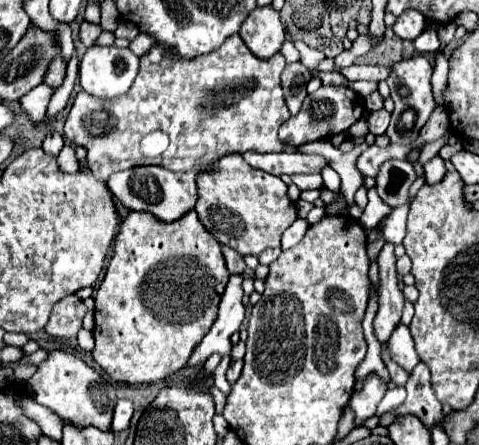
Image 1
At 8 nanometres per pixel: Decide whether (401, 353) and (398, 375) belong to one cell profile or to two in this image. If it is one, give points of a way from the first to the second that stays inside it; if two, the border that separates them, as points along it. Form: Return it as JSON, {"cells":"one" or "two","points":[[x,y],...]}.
{"cells":"two","points":[[391,358],[393,362],[396,362],[399,366],[402,366],[407,371],[407,374],[409,376]]}

